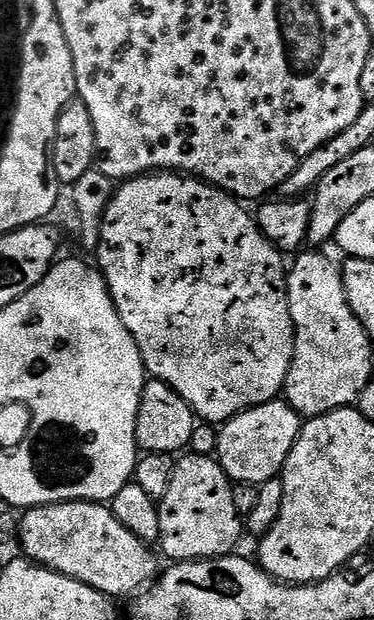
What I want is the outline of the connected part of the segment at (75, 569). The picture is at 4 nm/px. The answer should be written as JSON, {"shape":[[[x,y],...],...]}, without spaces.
{"shape":[[[54,502],[48,506],[30,507],[19,523],[17,542],[23,545],[22,553],[31,561],[48,566],[49,569],[78,582],[84,582],[86,586],[92,586],[97,592],[115,600],[119,600],[122,594],[138,595],[144,587],[154,583],[161,570],[156,551],[148,543],[133,536],[129,528],[125,528],[121,520],[117,520],[110,505],[97,502]]]}

